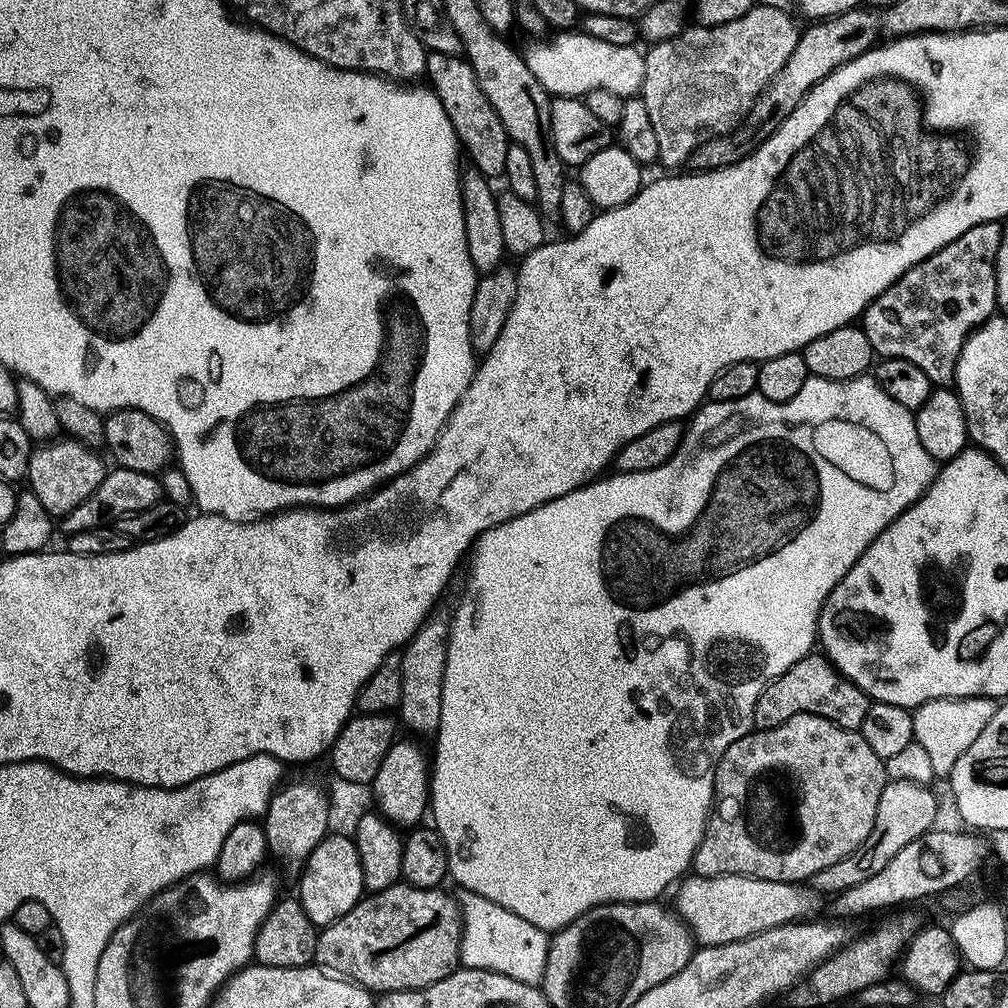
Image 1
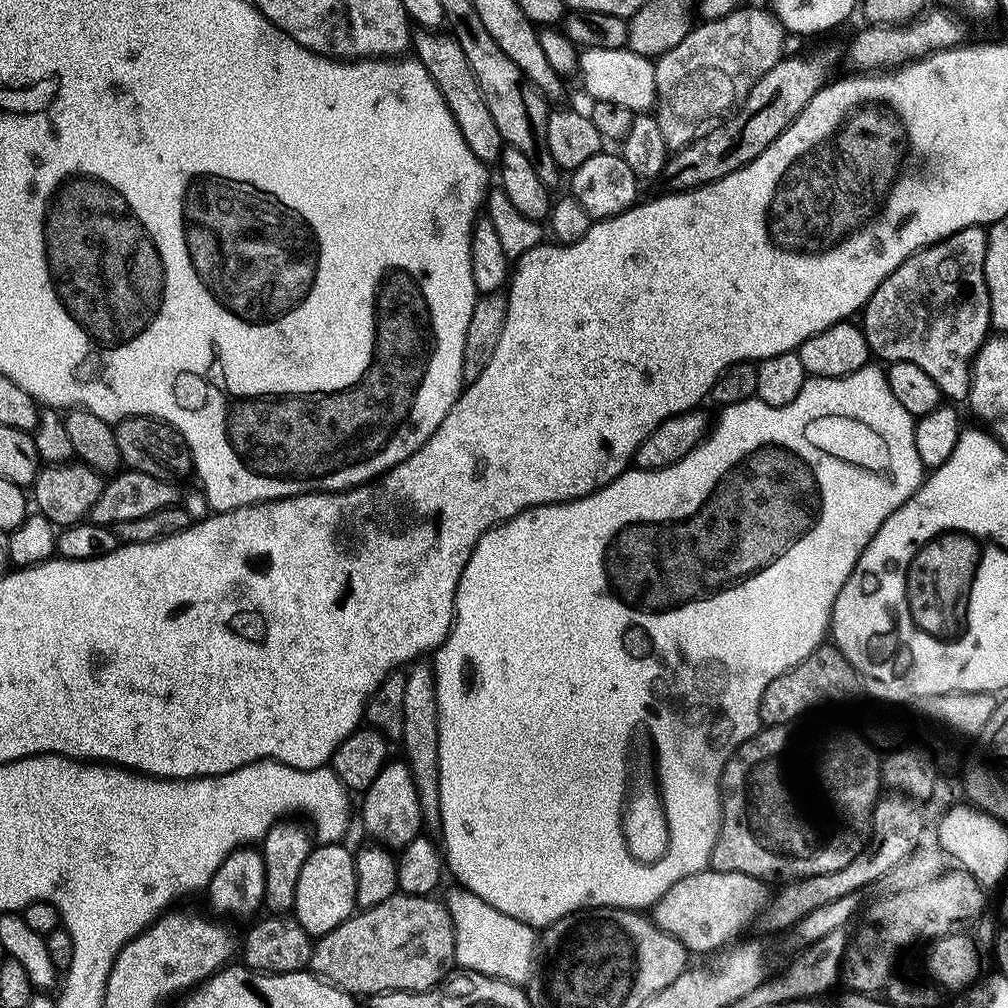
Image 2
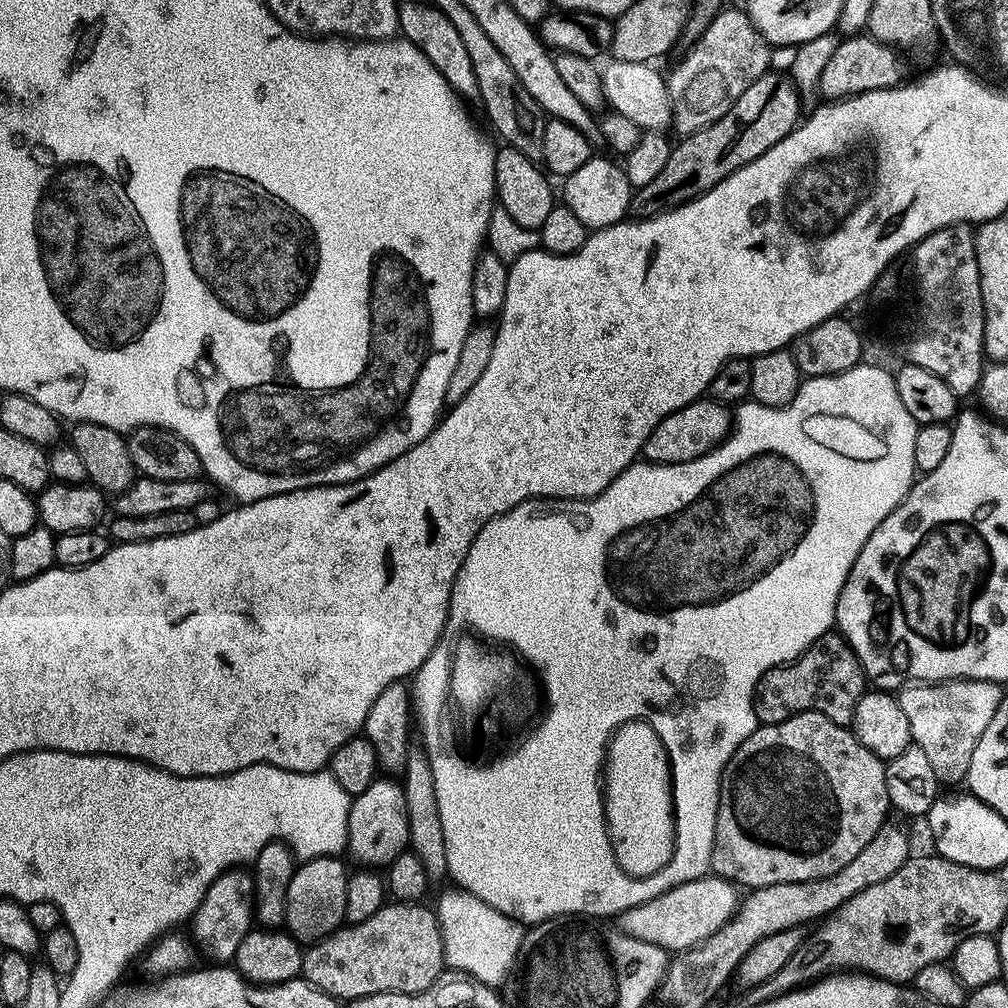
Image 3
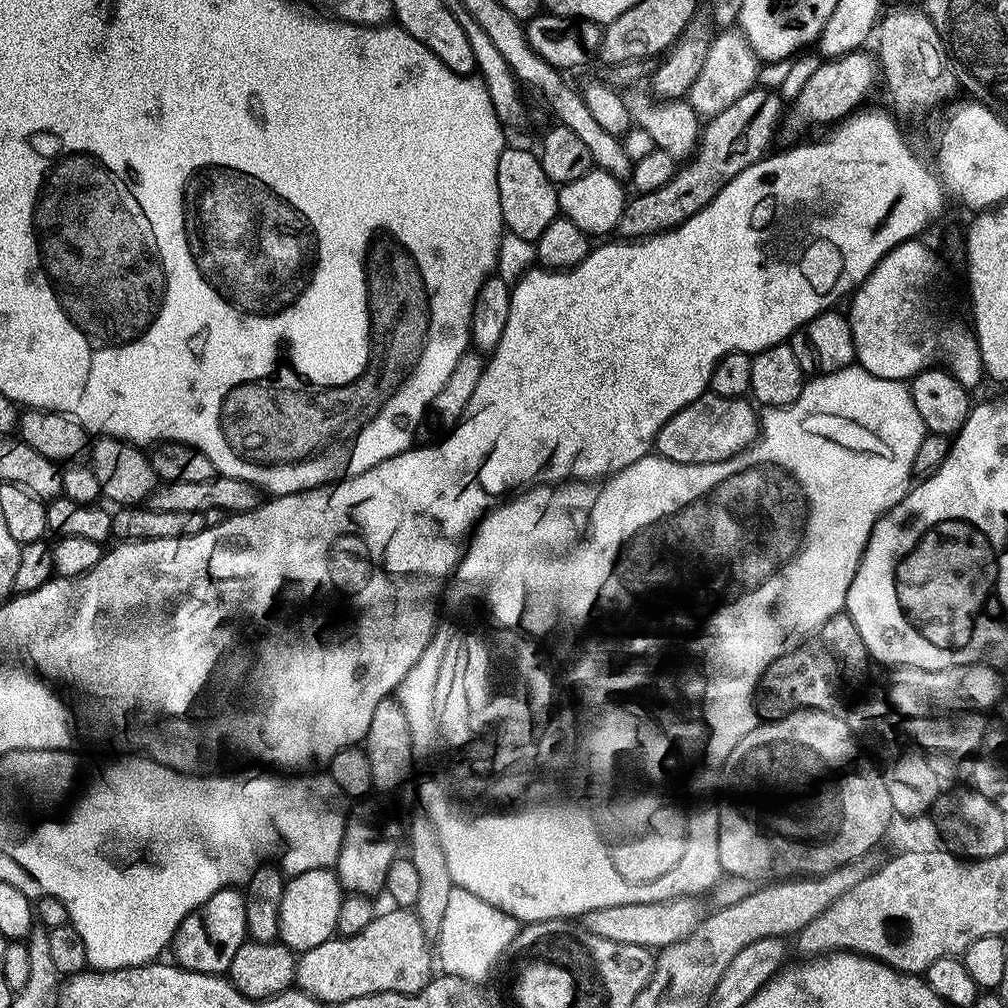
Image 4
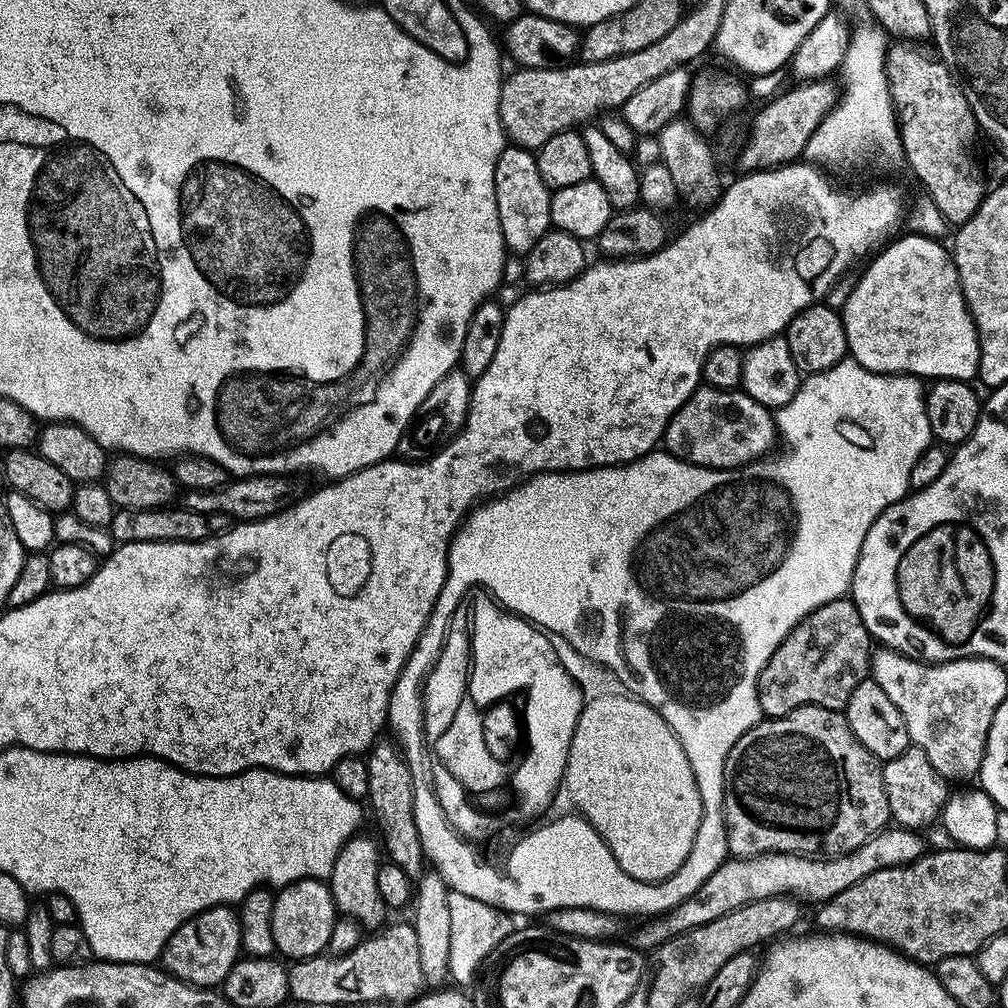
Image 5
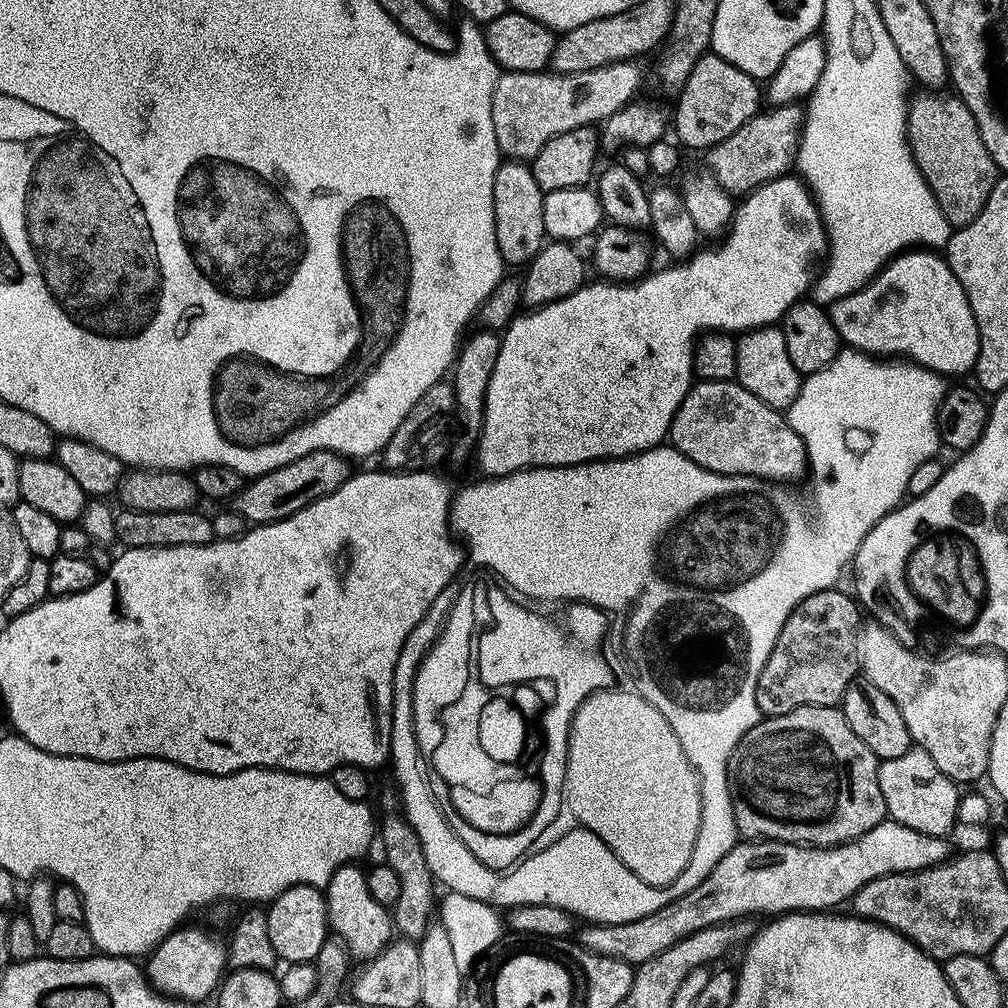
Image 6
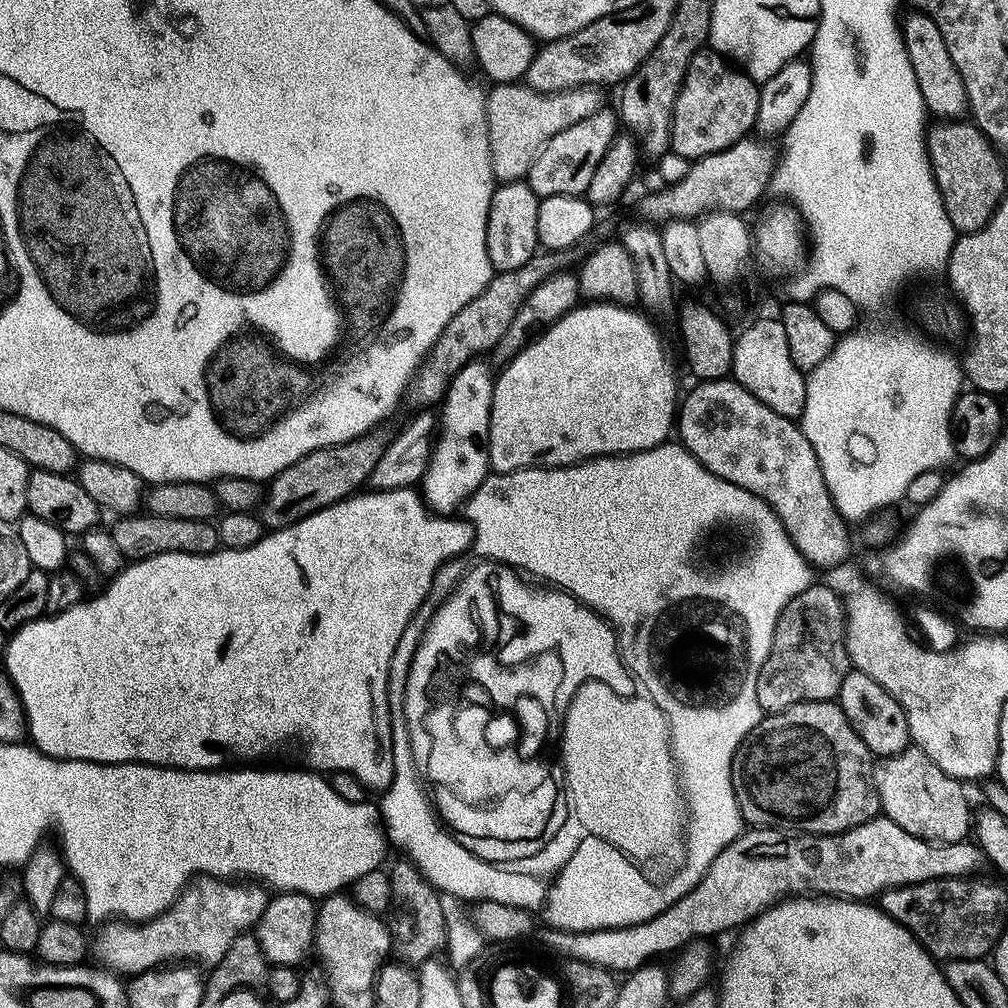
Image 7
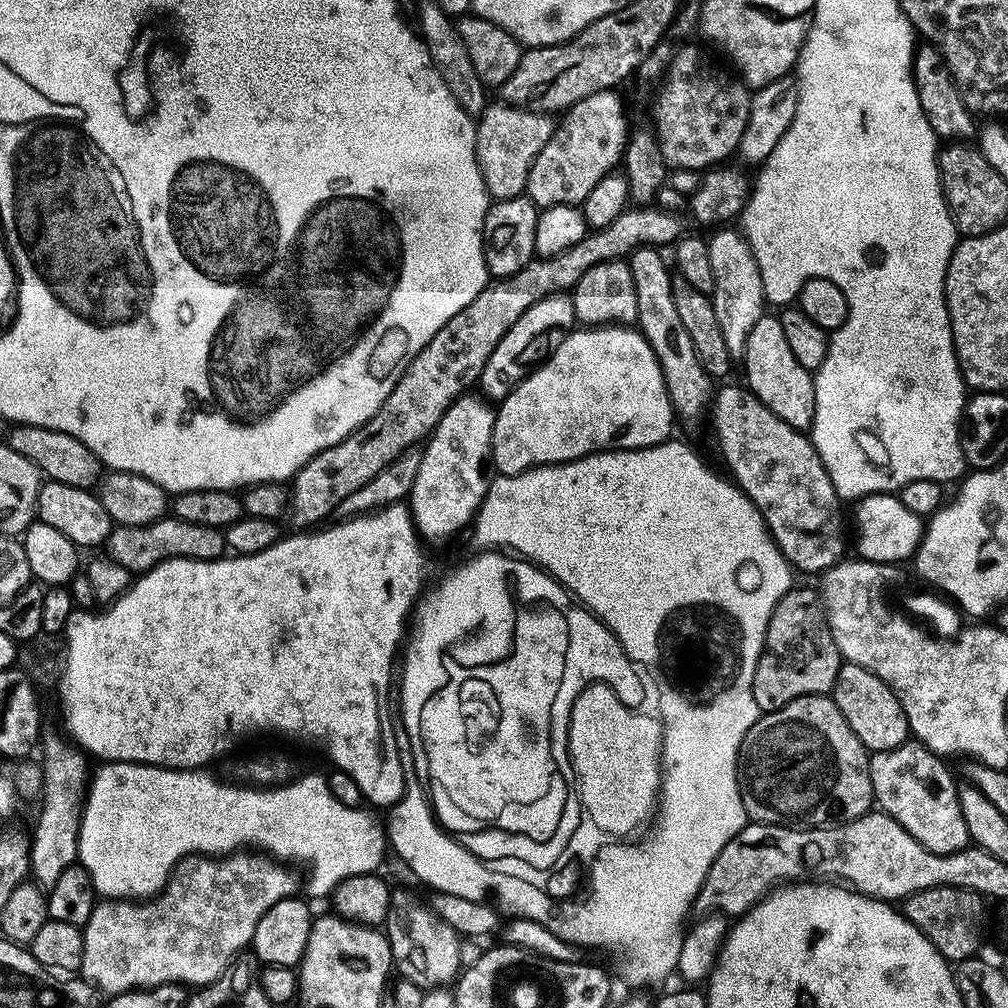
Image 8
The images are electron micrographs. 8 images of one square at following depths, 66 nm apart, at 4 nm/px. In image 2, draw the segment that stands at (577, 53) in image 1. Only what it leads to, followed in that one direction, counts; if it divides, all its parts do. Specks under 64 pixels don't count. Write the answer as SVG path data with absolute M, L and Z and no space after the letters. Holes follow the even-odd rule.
M627 46L618 50L585 48L578 56L580 84L592 95L593 101L618 102L634 114L644 114L656 102L656 65L642 54L634 54Z

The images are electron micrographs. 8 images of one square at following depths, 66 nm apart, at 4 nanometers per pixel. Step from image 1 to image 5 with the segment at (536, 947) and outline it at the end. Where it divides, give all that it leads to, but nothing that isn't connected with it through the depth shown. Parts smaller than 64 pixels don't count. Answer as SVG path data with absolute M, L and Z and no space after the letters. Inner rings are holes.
M449 891L447 906L450 909L449 975L454 982L471 985L481 966L500 946L498 944L502 944L513 933L512 916L461 891Z

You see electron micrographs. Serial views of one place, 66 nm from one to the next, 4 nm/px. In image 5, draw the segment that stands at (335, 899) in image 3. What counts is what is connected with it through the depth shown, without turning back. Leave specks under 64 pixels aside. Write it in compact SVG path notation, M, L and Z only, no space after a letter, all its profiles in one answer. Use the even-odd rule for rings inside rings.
M296 880L293 884L279 889L274 896L274 910L270 918L270 930L274 930L274 946L281 957L289 956L289 961L308 960L321 955L330 942L330 934L338 917L332 891L322 880Z

